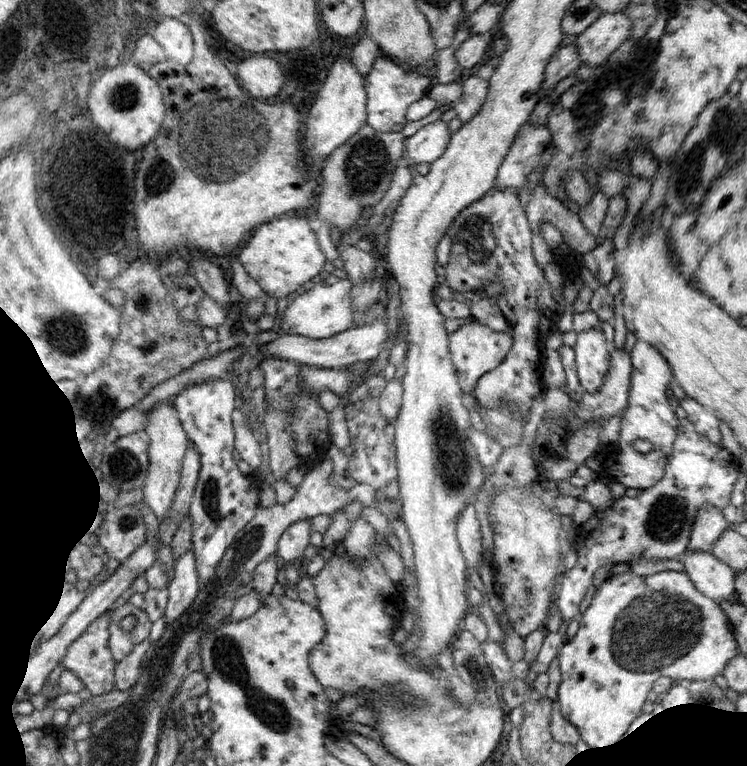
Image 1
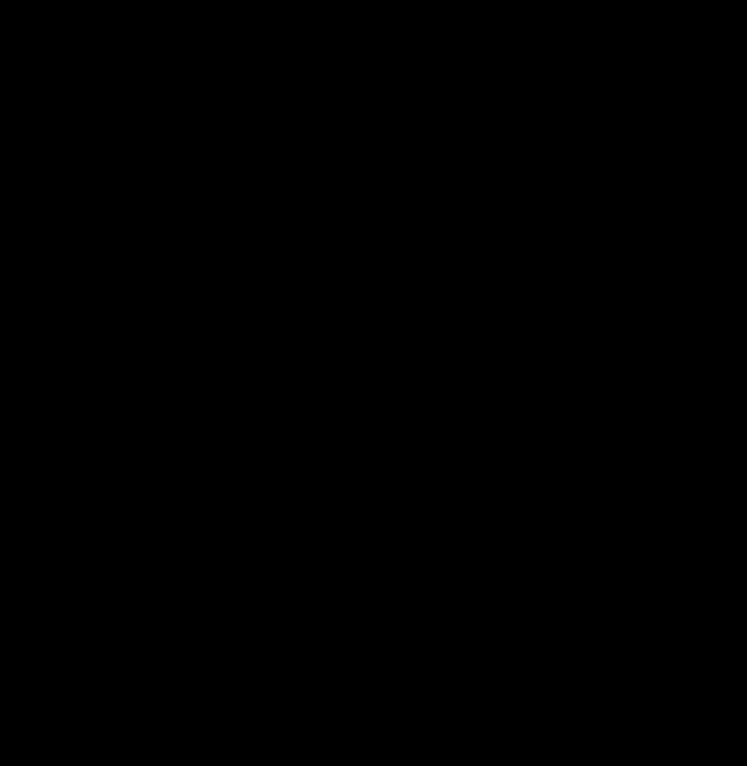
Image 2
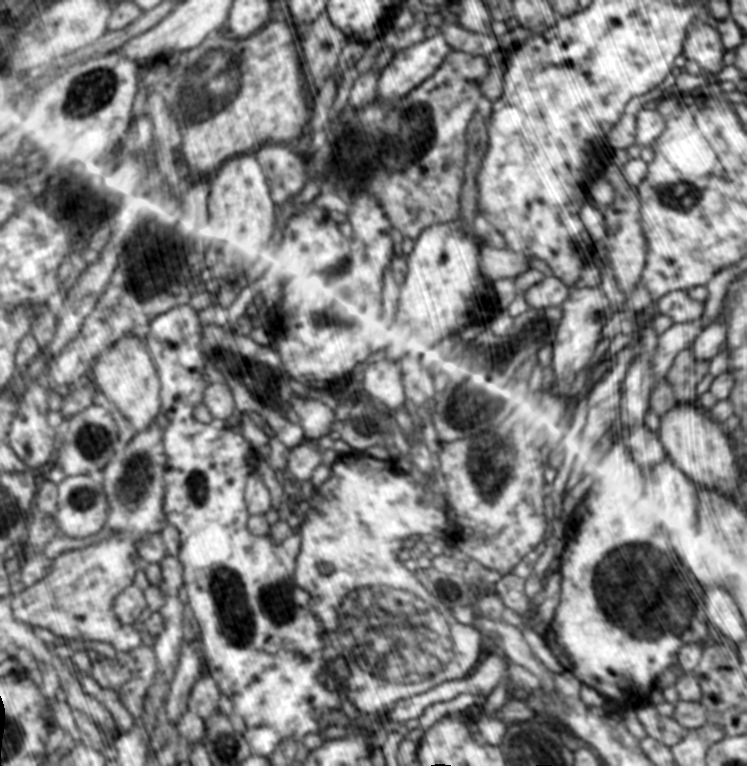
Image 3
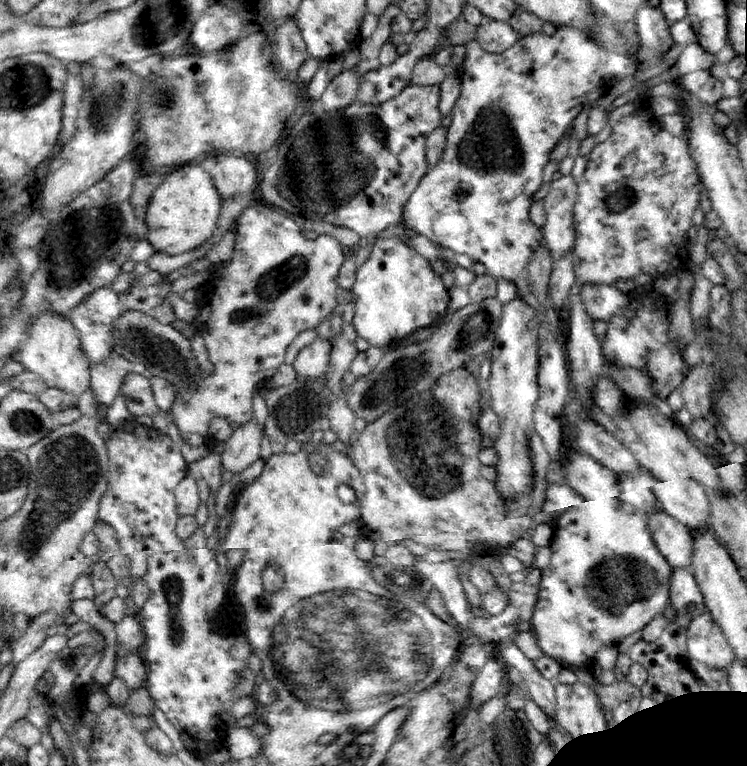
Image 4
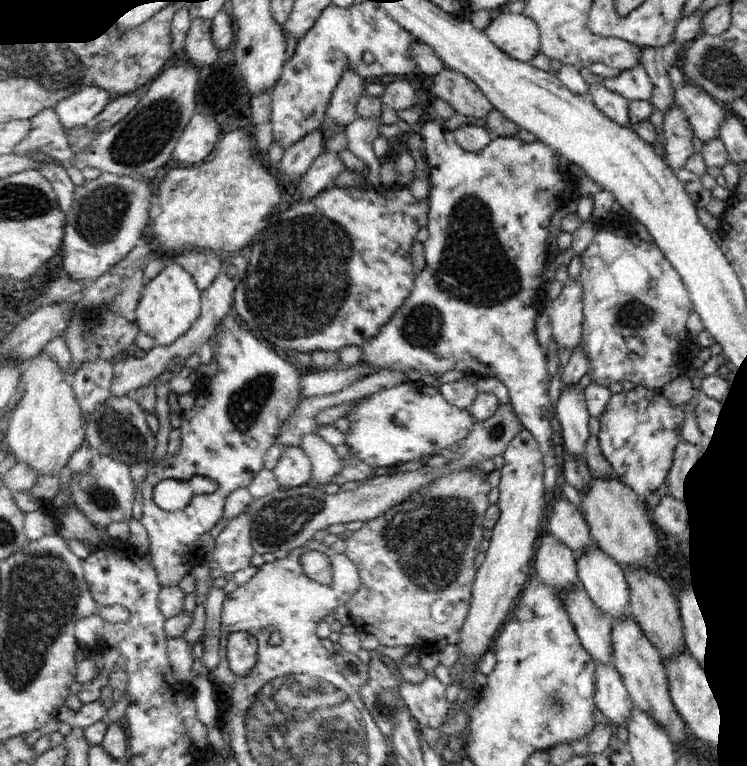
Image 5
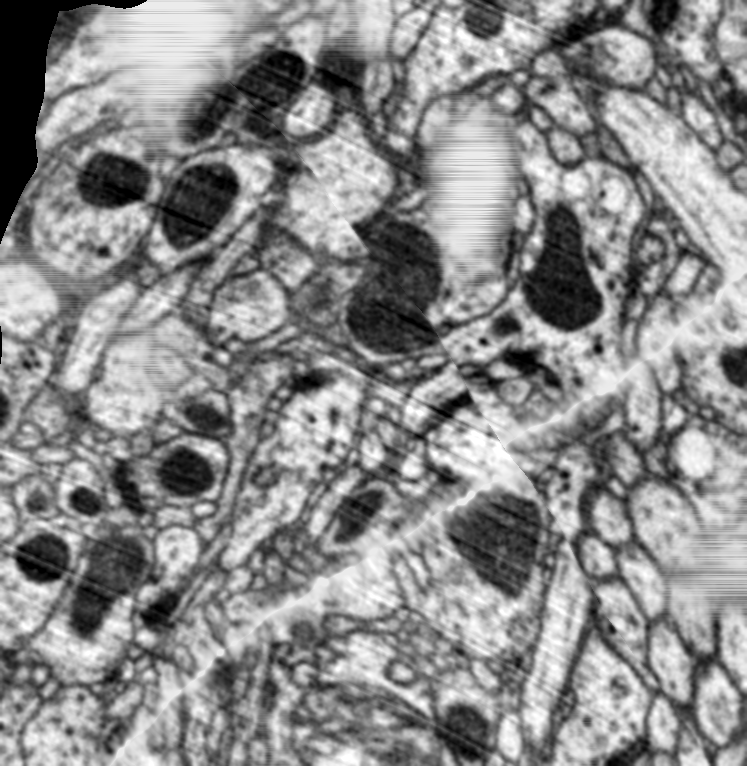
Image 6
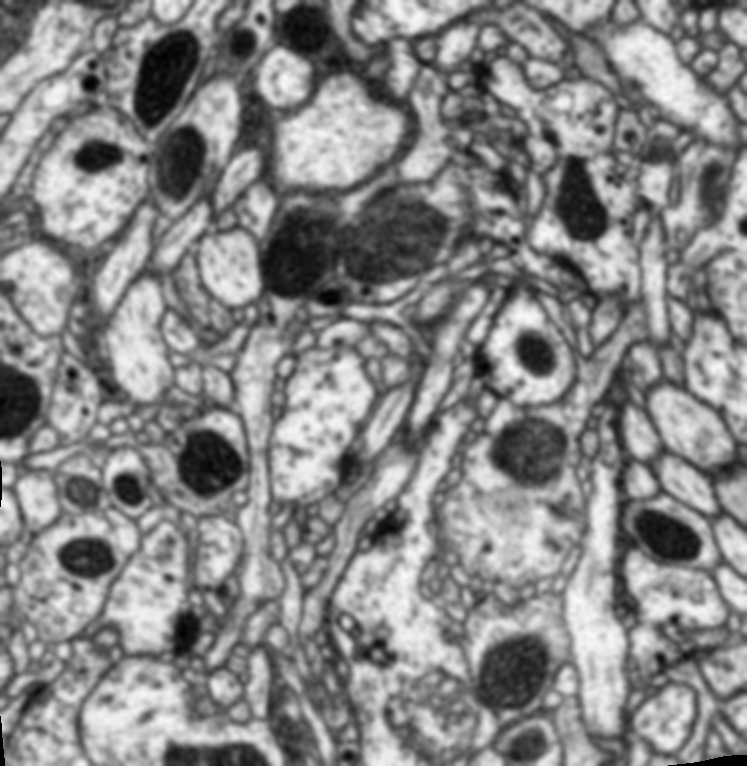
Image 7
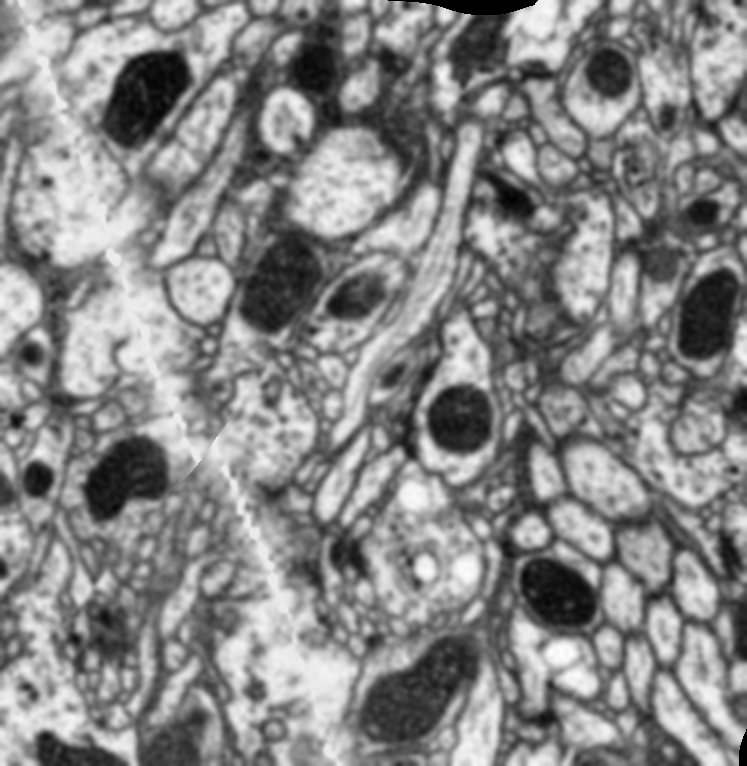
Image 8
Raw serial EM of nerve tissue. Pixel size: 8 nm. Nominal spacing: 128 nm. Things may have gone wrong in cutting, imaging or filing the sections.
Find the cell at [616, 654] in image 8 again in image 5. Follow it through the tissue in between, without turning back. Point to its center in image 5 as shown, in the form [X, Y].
[610, 697]

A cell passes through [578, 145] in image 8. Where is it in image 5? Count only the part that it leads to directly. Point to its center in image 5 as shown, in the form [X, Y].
[456, 88]

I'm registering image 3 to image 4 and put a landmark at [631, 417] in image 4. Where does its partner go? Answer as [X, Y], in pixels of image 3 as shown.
[665, 392]

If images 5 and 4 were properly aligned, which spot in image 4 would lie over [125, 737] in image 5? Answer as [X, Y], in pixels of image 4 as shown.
[150, 617]

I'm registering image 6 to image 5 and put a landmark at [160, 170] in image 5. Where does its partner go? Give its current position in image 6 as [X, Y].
[275, 161]

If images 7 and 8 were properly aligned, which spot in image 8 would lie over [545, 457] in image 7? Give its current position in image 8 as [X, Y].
[450, 517]

